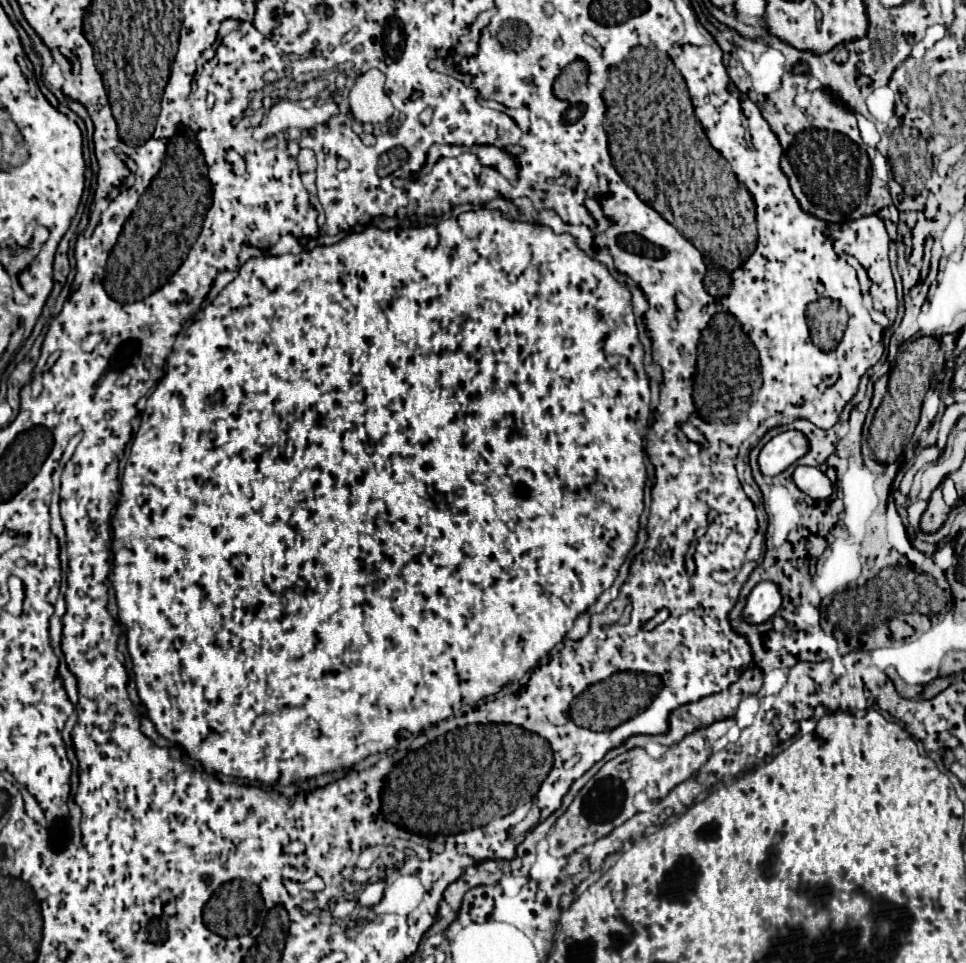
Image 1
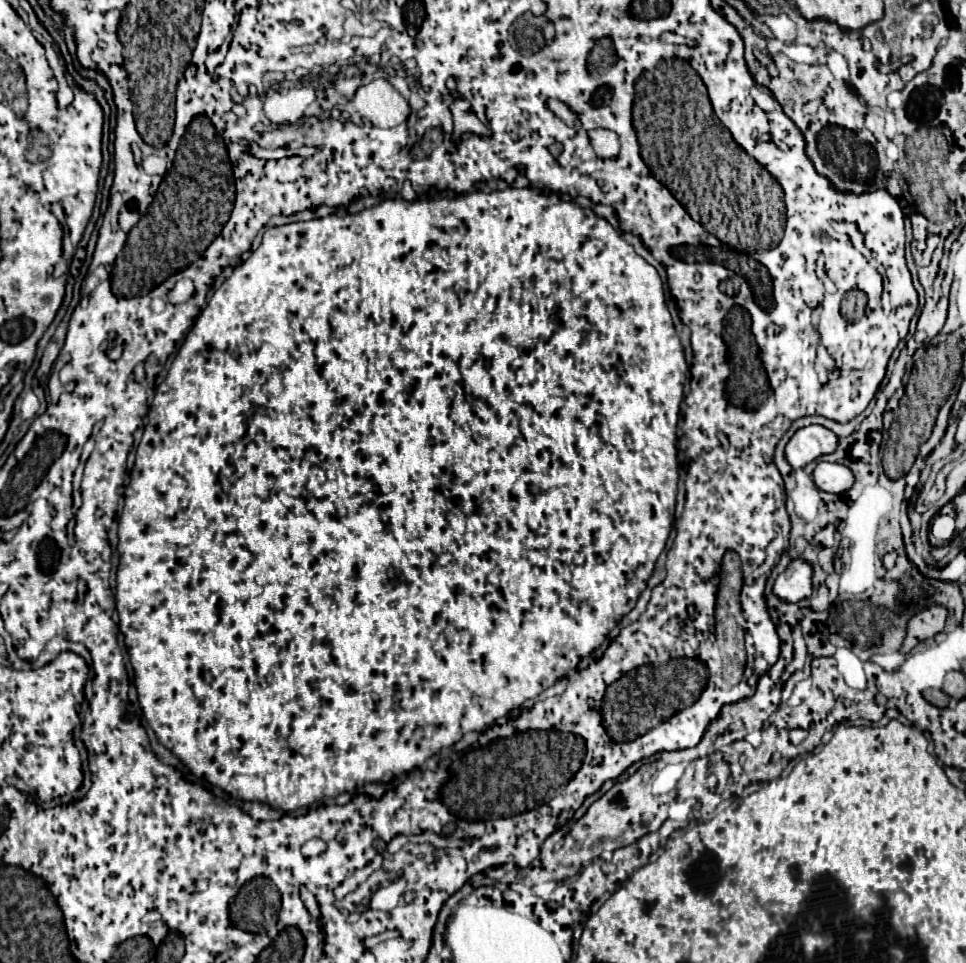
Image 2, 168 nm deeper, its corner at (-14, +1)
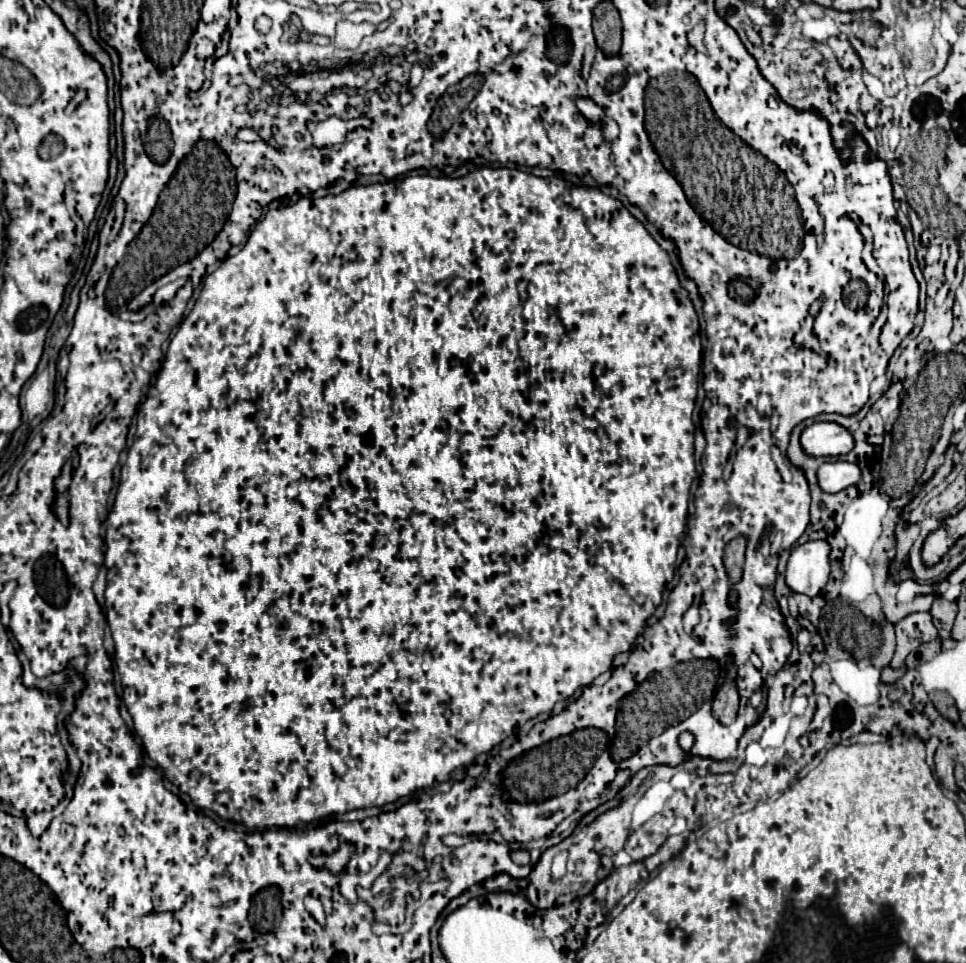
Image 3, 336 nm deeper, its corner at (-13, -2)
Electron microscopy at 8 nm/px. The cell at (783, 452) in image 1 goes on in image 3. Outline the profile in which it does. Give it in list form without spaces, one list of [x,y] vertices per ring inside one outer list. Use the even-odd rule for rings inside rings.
[[[817,421],[811,427],[807,427],[801,435],[801,445],[805,453],[813,457],[827,457],[827,455],[845,455],[855,447],[853,435],[837,425],[837,423],[825,423]]]

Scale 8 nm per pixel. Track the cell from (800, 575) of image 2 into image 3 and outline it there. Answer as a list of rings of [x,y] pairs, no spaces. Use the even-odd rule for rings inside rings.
[[[823,539],[797,545],[789,557],[785,571],[789,589],[809,597],[819,595],[819,591],[827,585],[831,573],[829,553],[831,545]]]

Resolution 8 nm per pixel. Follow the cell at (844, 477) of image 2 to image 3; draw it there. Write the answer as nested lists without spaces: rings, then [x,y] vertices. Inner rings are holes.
[[[849,461],[823,463],[817,471],[817,479],[825,493],[837,493],[837,491],[847,489],[849,485],[859,483],[861,469],[859,469],[859,465],[849,463]]]

